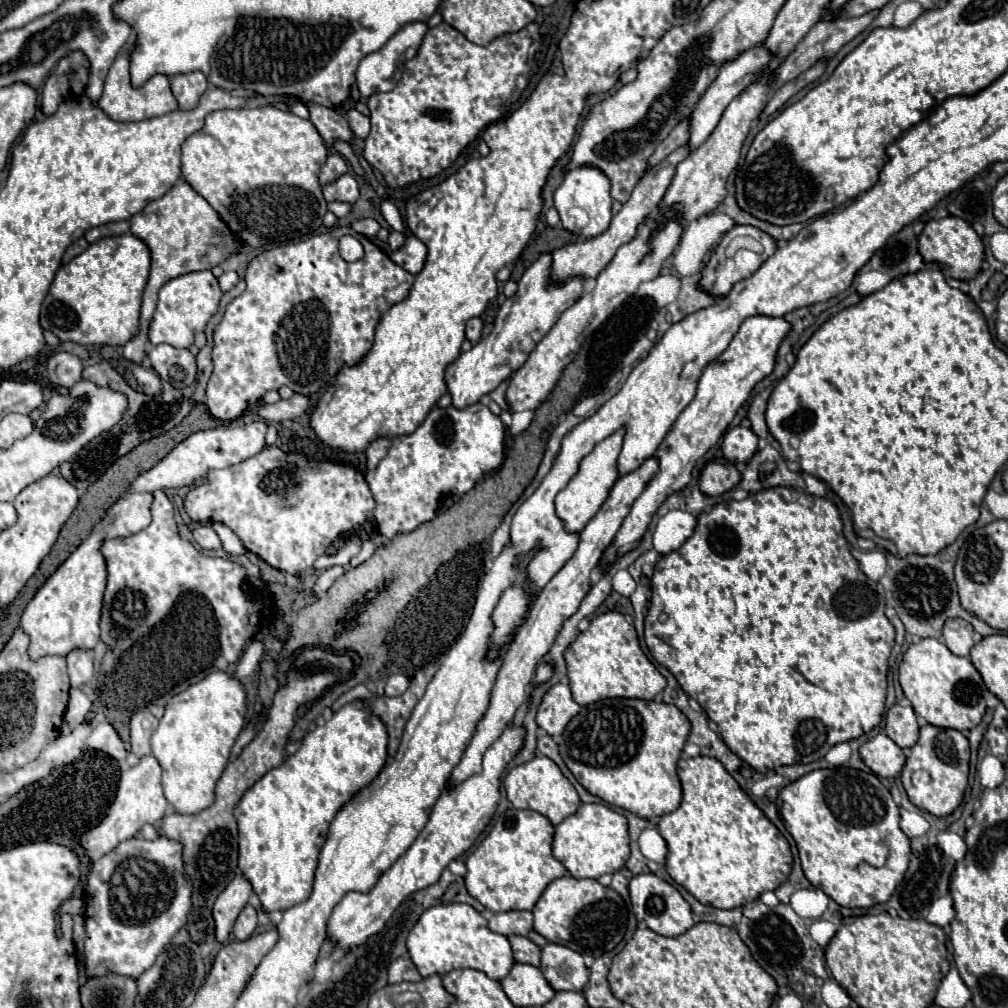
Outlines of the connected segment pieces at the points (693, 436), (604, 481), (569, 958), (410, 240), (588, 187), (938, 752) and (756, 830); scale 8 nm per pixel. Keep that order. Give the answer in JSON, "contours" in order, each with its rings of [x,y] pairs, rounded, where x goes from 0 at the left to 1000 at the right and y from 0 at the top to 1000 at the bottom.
{"contours":[[[[747,313],[737,318],[737,322],[733,324],[733,328],[727,334],[725,342],[721,344],[721,348],[699,364],[697,372],[691,378],[689,396],[672,414],[668,426],[664,428],[664,432],[656,439],[654,447],[650,449],[654,455],[652,471],[642,479],[640,487],[628,499],[626,509],[622,511],[622,515],[618,517],[618,521],[610,533],[614,551],[632,543],[648,509],[660,497],[660,493],[678,485],[686,477],[686,465],[688,465],[689,457],[695,455],[701,449],[701,445],[705,445],[713,438],[713,434],[719,430],[719,426],[727,418],[731,406],[743,396],[743,390],[747,388],[747,384],[769,366],[771,346],[783,330],[785,330],[785,320],[781,316]]],[[[620,424],[612,426],[608,432],[598,436],[588,443],[588,447],[576,455],[574,467],[566,473],[563,483],[559,483],[553,489],[551,495],[551,509],[559,517],[559,523],[563,529],[576,529],[582,517],[594,507],[594,503],[602,497],[602,491],[606,483],[614,477],[614,465],[612,465],[612,455],[618,443],[618,434],[620,434]]],[[[543,936],[537,941],[535,961],[551,983],[578,983],[584,971],[578,949],[553,936]]],[[[404,235],[402,241],[390,249],[388,253],[388,259],[398,263],[402,269],[414,273],[418,267],[420,267],[420,261],[422,261],[422,255],[424,255],[424,245],[414,237],[414,235]]],[[[576,164],[572,168],[566,168],[561,174],[555,188],[551,189],[551,207],[555,209],[559,225],[563,229],[578,233],[582,237],[598,231],[606,223],[606,217],[608,217],[606,203],[608,203],[606,180],[596,168],[592,168],[588,164]]],[[[926,719],[914,721],[912,735],[902,743],[900,757],[894,765],[894,777],[902,795],[928,809],[939,811],[943,809],[955,793],[961,771],[961,735],[955,727],[947,723],[934,723]]],[[[707,751],[674,753],[672,769],[678,795],[672,805],[654,813],[652,820],[662,834],[660,862],[693,896],[711,902],[737,900],[757,884],[769,884],[783,870],[787,848],[783,834],[751,803],[731,775]]]]}

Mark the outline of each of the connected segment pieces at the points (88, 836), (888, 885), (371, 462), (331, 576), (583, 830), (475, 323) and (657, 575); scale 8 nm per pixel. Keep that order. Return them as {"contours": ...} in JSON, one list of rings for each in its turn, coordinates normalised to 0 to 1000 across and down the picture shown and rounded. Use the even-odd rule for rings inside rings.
{"contours":[[[[152,749],[140,751],[140,755],[130,761],[128,765],[124,765],[120,769],[118,775],[118,783],[114,789],[114,795],[110,797],[102,816],[98,816],[98,820],[92,820],[90,824],[80,828],[80,836],[84,838],[90,854],[96,854],[100,848],[104,848],[106,844],[114,842],[122,832],[130,832],[138,826],[138,822],[144,816],[156,816],[164,805],[166,805],[168,797],[162,789],[162,781],[160,781],[160,759]]],[[[844,761],[805,765],[773,785],[771,803],[779,822],[789,832],[799,870],[807,880],[814,882],[834,900],[866,900],[870,896],[878,896],[888,880],[896,874],[904,850],[902,830],[892,820],[892,801],[886,797],[884,787],[866,767]]],[[[374,436],[364,443],[362,451],[364,451],[364,465],[366,467],[376,461],[376,457],[384,451],[386,443],[388,443],[388,436]]],[[[336,561],[322,564],[322,566],[316,570],[314,578],[313,578],[313,590],[322,588],[322,586],[324,586],[324,584],[330,580],[330,576],[332,576],[334,572],[338,572],[340,568],[342,568],[342,566],[340,566],[340,563],[336,563]]],[[[596,797],[576,799],[568,809],[551,820],[549,850],[561,858],[570,872],[592,872],[600,866],[614,864],[624,852],[622,813]]],[[[471,314],[471,316],[467,316],[467,318],[463,320],[463,336],[465,336],[469,342],[477,336],[477,328],[479,328],[479,318],[477,318],[475,314]]],[[[767,483],[747,489],[737,497],[713,499],[703,509],[695,509],[691,513],[689,529],[674,545],[658,551],[652,557],[646,574],[646,600],[640,612],[640,638],[648,654],[668,668],[684,691],[693,695],[703,713],[713,721],[719,739],[749,765],[761,767],[777,759],[811,755],[818,751],[826,739],[850,733],[872,719],[880,689],[880,654],[888,636],[888,624],[878,612],[876,604],[876,582],[854,568],[850,557],[844,551],[844,543],[836,533],[836,519],[832,515],[830,503],[824,497],[807,493],[799,487]]]]}

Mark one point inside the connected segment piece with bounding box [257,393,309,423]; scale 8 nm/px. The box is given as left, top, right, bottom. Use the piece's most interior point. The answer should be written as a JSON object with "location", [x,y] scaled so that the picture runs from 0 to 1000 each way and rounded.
{"location":[284,405]}

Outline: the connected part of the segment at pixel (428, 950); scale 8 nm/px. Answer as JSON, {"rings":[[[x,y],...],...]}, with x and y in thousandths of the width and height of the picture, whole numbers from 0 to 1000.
{"rings":[[[461,896],[426,900],[404,930],[404,941],[418,969],[441,967],[449,961],[473,961],[483,969],[497,973],[509,959],[509,945],[503,930],[485,924],[483,914]]]}

